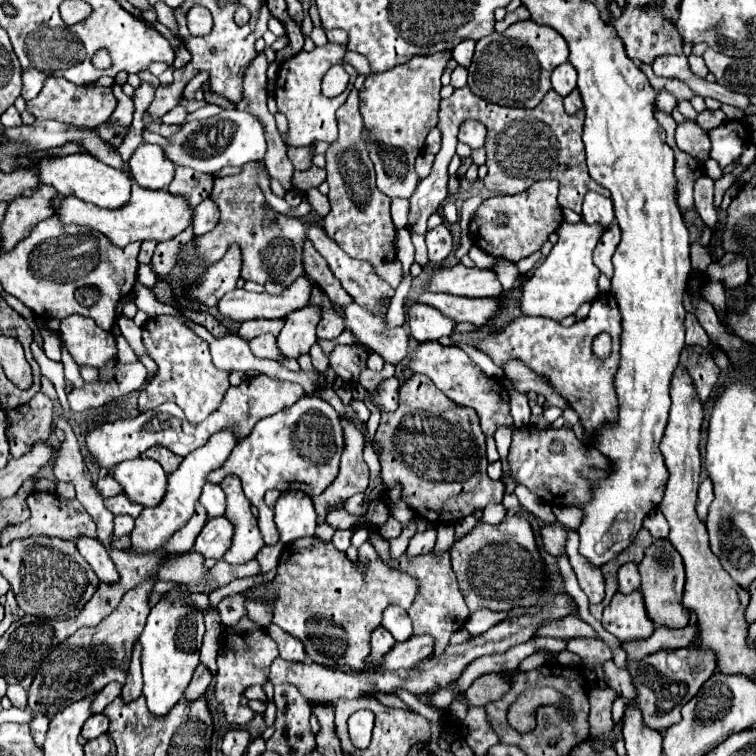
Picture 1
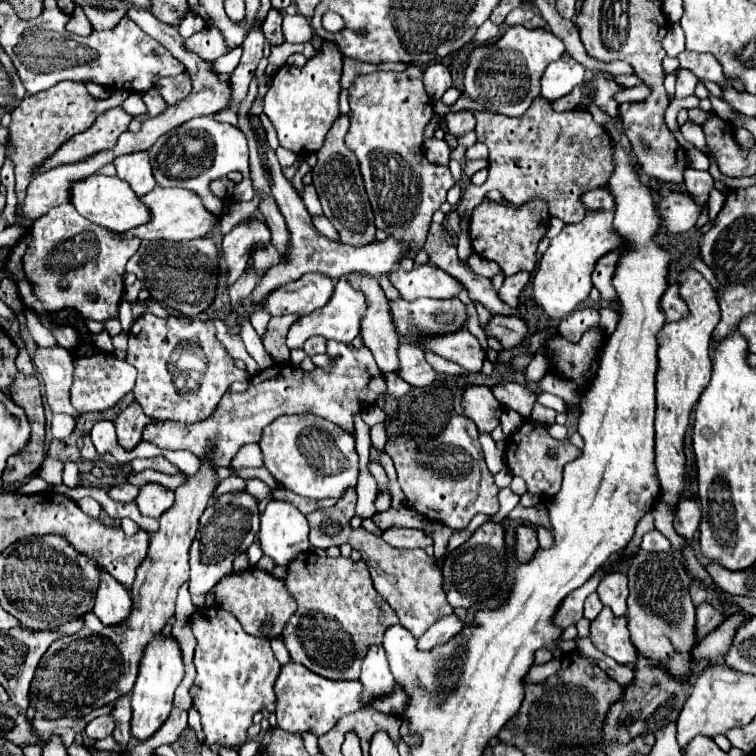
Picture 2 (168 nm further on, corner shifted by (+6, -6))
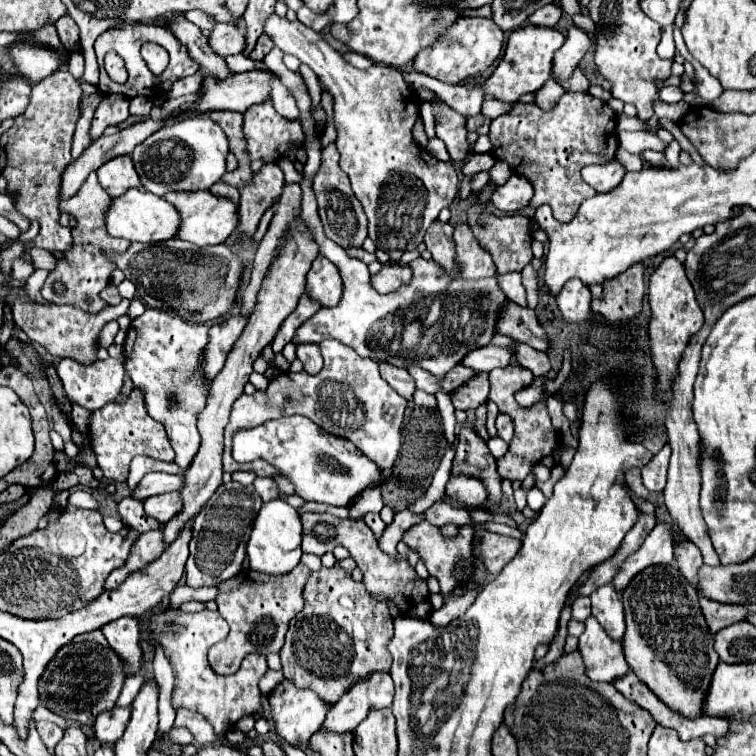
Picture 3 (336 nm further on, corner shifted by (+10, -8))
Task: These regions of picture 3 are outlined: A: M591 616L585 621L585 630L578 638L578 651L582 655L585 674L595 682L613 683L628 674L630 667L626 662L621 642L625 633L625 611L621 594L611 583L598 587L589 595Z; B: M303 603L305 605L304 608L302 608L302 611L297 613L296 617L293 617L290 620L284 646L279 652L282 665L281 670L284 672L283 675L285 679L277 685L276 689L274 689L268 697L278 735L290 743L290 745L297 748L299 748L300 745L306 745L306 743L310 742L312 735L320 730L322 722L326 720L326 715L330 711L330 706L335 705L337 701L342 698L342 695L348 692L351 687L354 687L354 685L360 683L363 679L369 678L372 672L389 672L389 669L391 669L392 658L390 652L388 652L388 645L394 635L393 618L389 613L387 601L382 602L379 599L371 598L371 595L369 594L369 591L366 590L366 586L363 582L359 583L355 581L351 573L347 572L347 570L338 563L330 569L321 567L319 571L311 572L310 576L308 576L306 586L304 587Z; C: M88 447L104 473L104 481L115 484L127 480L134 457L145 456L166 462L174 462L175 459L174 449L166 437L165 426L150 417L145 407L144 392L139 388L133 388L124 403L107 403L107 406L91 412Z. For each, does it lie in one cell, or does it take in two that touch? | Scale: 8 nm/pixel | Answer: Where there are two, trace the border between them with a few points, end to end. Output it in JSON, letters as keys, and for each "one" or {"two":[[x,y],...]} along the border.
{"A":{"two":[[591,616],[613,640],[620,642]]},"B":{"two":[[285,679],[287,678],[300,689],[307,688],[313,690],[330,705]]},"C":"one"}

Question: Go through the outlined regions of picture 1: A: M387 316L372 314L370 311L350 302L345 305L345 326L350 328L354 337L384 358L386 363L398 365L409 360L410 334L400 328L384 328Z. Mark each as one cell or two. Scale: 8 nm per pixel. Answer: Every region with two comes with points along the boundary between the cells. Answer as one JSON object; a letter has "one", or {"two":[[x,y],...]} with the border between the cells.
{"A":"one"}

